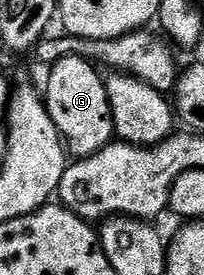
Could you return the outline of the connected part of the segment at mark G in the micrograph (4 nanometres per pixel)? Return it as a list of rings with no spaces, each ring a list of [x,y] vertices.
[[[76,55],[65,57],[50,64],[47,75],[45,102],[53,125],[57,125],[63,146],[75,159],[84,159],[105,149],[115,139],[115,126],[109,109],[107,84],[104,76],[98,75],[96,64]]]

